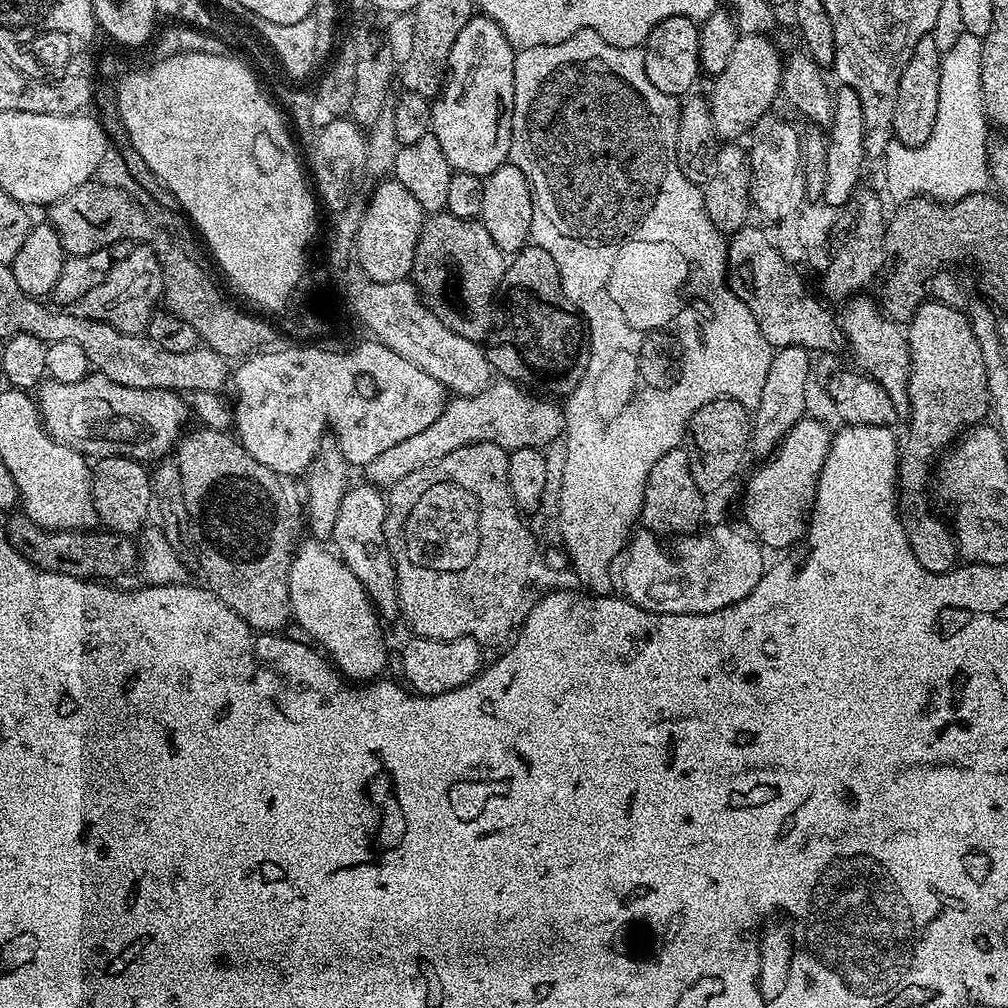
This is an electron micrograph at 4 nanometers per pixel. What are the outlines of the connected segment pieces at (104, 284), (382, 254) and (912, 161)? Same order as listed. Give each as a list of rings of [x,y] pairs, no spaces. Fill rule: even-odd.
[[[136,246],[129,256],[115,261],[110,274],[94,290],[85,294],[82,301],[83,315],[91,320],[101,320],[123,332],[143,333],[148,327],[158,301],[164,291],[164,279],[156,253],[148,246]]]
[[[394,178],[379,181],[368,197],[368,205],[358,226],[354,260],[357,265],[360,263],[359,271],[374,283],[409,279],[425,219],[424,208],[418,206],[414,194],[410,194],[410,190],[402,186],[402,182]]]
[[[963,32],[949,52],[940,57],[940,81],[938,82],[938,118],[934,118],[934,130],[930,138],[917,148],[907,148],[901,140],[893,138],[890,146],[886,146],[886,154],[882,157],[884,164],[884,184],[896,202],[913,200],[919,196],[927,196],[929,200],[951,202],[961,200],[970,194],[985,191],[990,184],[988,170],[988,146],[990,121],[984,110],[982,94],[982,46],[983,39],[974,34]]]

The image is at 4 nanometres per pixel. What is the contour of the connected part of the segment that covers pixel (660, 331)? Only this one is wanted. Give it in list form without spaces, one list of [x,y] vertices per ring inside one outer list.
[[[587,28],[566,38],[566,42],[522,48],[516,53],[514,114],[508,154],[510,163],[518,166],[522,174],[526,174],[532,191],[530,240],[542,250],[546,250],[550,258],[554,258],[554,263],[558,265],[562,290],[566,298],[570,298],[570,302],[578,306],[588,330],[590,362],[586,366],[586,374],[582,374],[582,382],[578,382],[578,386],[567,396],[563,405],[564,427],[569,430],[569,436],[572,438],[565,473],[563,527],[568,548],[576,560],[573,566],[575,575],[585,584],[583,587],[592,594],[608,594],[613,591],[609,580],[609,568],[613,558],[623,550],[633,535],[637,527],[635,524],[641,519],[646,478],[650,470],[654,470],[654,462],[658,462],[662,454],[685,443],[690,418],[694,418],[694,414],[702,410],[706,402],[737,400],[742,407],[755,410],[762,402],[762,386],[766,383],[766,374],[770,371],[770,362],[774,355],[774,349],[768,345],[766,338],[762,338],[762,330],[758,330],[758,322],[754,322],[754,314],[750,314],[746,302],[739,300],[728,287],[726,236],[716,229],[714,222],[710,222],[710,214],[706,214],[701,185],[690,182],[690,178],[686,178],[686,174],[678,170],[676,135],[679,125],[680,104],[677,97],[662,94],[662,90],[657,90],[650,83],[650,78],[646,78],[643,47],[610,46],[610,42],[606,42],[597,32]]]

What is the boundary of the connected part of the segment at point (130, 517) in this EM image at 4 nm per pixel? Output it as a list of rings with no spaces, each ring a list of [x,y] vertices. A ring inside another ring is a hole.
[[[101,456],[92,468],[92,497],[96,519],[107,531],[131,537],[149,523],[148,511],[154,508],[152,477],[139,460],[125,456]]]

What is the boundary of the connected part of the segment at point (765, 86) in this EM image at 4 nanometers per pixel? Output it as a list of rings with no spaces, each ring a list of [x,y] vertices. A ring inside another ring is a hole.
[[[764,34],[741,35],[738,46],[734,46],[726,70],[711,81],[710,107],[714,118],[714,130],[724,142],[736,142],[748,131],[755,129],[769,115],[768,112],[781,95],[780,83],[784,77],[785,57],[780,57],[776,44]]]

